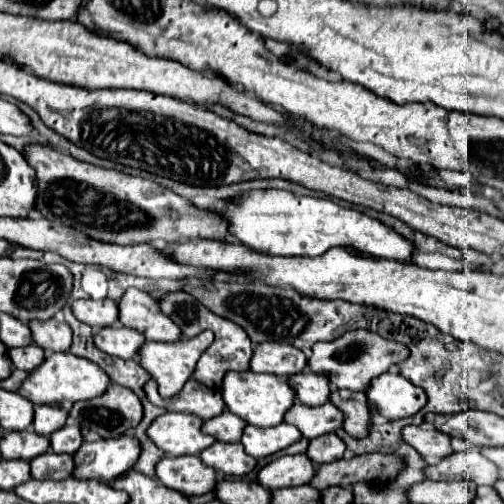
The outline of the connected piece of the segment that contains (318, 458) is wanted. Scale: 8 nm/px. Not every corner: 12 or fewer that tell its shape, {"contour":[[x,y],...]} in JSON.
{"contour":[[336,433],[310,441],[306,455],[316,465],[342,459],[344,441]]}

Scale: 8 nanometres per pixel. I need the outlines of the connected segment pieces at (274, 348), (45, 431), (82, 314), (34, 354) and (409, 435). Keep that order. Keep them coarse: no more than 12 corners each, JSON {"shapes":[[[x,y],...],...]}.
{"shapes":[[[266,341],[254,349],[254,373],[296,375],[308,359],[296,347]],[[60,405],[34,407],[34,431],[52,435],[62,429],[68,409]],[[78,299],[72,313],[94,327],[118,321],[112,299]],[[38,345],[10,349],[16,369],[32,373],[44,363]],[[404,427],[402,437],[428,463],[452,455],[450,437],[428,427]]]}

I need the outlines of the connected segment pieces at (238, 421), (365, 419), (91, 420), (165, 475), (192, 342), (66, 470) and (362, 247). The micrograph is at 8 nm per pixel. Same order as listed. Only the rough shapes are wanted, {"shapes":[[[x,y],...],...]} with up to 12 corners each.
{"shapes":[[[226,409],[204,421],[202,431],[222,443],[238,443],[248,423]],[[332,389],[330,401],[346,415],[344,429],[370,433],[366,393]],[[110,385],[74,403],[70,417],[100,437],[120,437],[144,415],[138,395]],[[164,457],[158,479],[186,497],[216,489],[200,457]],[[214,333],[144,343],[140,361],[174,397],[192,377]],[[58,453],[30,461],[38,481],[72,477],[74,457]],[[248,191],[222,215],[242,245],[332,247],[410,263],[414,243],[330,199]]]}

